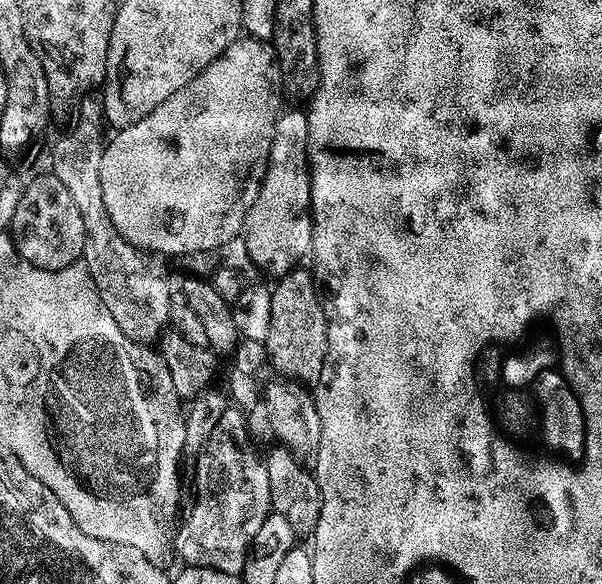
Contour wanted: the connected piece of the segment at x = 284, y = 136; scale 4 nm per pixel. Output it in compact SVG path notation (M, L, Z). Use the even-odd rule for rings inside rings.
M304 110L289 111L278 114L273 124L273 144L269 150L269 166L261 182L259 193L255 197L255 205L245 218L243 238L251 259L255 261L258 272L265 271L272 277L286 275L298 266L301 258L310 254L313 245L313 206L311 205L311 177L309 176L309 121Z

